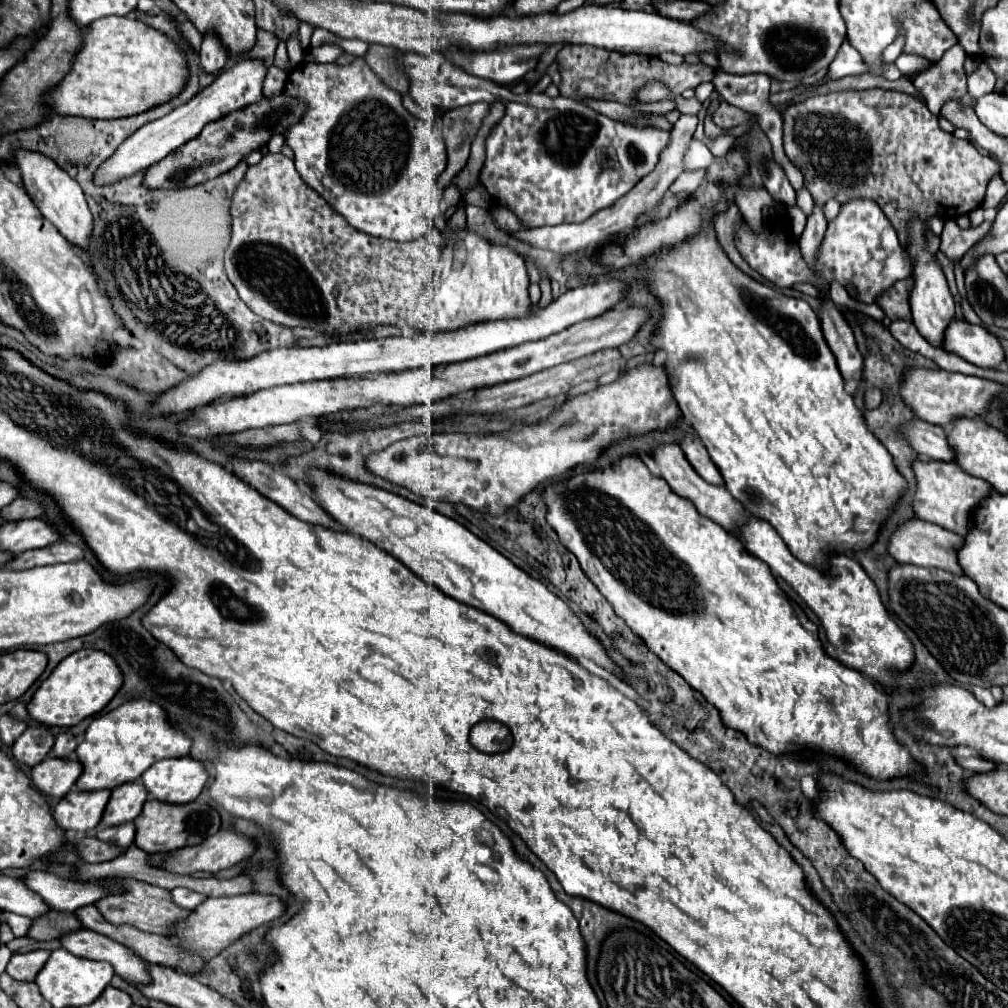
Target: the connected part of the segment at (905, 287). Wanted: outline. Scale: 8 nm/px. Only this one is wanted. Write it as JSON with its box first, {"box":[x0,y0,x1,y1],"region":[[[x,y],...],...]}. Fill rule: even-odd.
{"box":[876,279,912,321],"region":[[[902,279],[902,283],[896,283],[878,299],[876,303],[884,309],[884,313],[894,321],[894,319],[912,319],[910,317],[910,305],[908,305],[908,293],[910,293],[910,279]]]}

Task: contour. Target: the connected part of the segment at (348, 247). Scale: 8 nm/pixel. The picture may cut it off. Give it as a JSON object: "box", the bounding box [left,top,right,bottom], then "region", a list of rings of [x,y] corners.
{"box":[224,153,434,333],"region":[[[266,153],[260,163],[248,167],[244,181],[238,185],[238,191],[234,193],[234,199],[232,199],[232,241],[230,241],[226,255],[224,255],[224,267],[226,267],[228,279],[236,287],[242,301],[248,307],[252,307],[254,313],[262,315],[264,319],[286,325],[286,327],[308,327],[308,329],[318,329],[318,331],[326,331],[326,333],[336,333],[338,327],[344,323],[362,329],[362,327],[372,327],[372,325],[396,325],[398,321],[404,321],[408,317],[408,307],[414,307],[414,301],[418,299],[418,291],[430,283],[432,265],[430,265],[428,257],[432,255],[432,249],[434,249],[434,245],[428,237],[400,243],[400,241],[392,241],[392,239],[366,235],[366,233],[350,227],[350,223],[346,223],[346,219],[338,211],[334,211],[334,207],[322,195],[318,195],[312,187],[308,187],[304,183],[304,179],[296,171],[292,159],[288,159],[282,153]]]}

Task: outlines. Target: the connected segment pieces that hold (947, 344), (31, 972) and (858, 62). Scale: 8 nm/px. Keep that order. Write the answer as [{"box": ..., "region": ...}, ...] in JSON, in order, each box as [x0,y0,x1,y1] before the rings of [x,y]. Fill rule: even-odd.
[{"box":[942,317,1004,369],"region":[[[954,317],[946,331],[942,341],[944,351],[950,351],[962,359],[966,359],[972,365],[984,367],[984,369],[1000,369],[1004,363],[1002,347],[998,339],[988,333],[980,325],[972,325],[964,319]]]},{"box":[6,949,50,981],"region":[[[36,949],[30,953],[16,953],[8,961],[6,973],[18,981],[34,981],[34,977],[44,967],[48,957],[50,957],[48,949]]]},{"box":[828,41,868,79],"region":[[[846,41],[840,55],[830,65],[828,77],[830,79],[840,79],[840,77],[846,77],[846,75],[860,75],[860,73],[866,73],[866,71],[868,69],[866,69],[860,53]]]}]

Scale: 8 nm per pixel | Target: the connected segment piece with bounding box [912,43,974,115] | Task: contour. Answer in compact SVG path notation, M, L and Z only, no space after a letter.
M956 43L938 63L934 63L930 71L920 73L912 81L934 115L940 113L942 103L950 99L950 95L958 95L958 99L962 99L962 103L970 103L970 107L974 105L974 99L966 95L966 73L962 67L964 59L966 51L960 43Z

